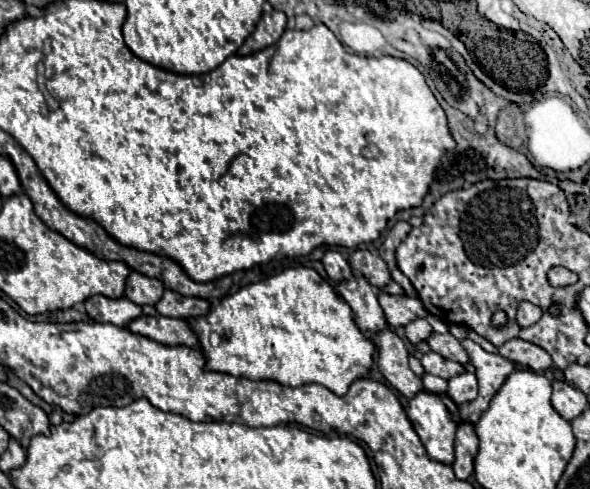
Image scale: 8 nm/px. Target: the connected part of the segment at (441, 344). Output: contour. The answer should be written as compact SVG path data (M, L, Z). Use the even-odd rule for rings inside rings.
M432 332L426 342L428 342L430 348L434 348L434 352L438 352L440 356L444 356L448 360L456 360L460 364L468 364L470 362L468 352L462 348L462 344L452 334Z

